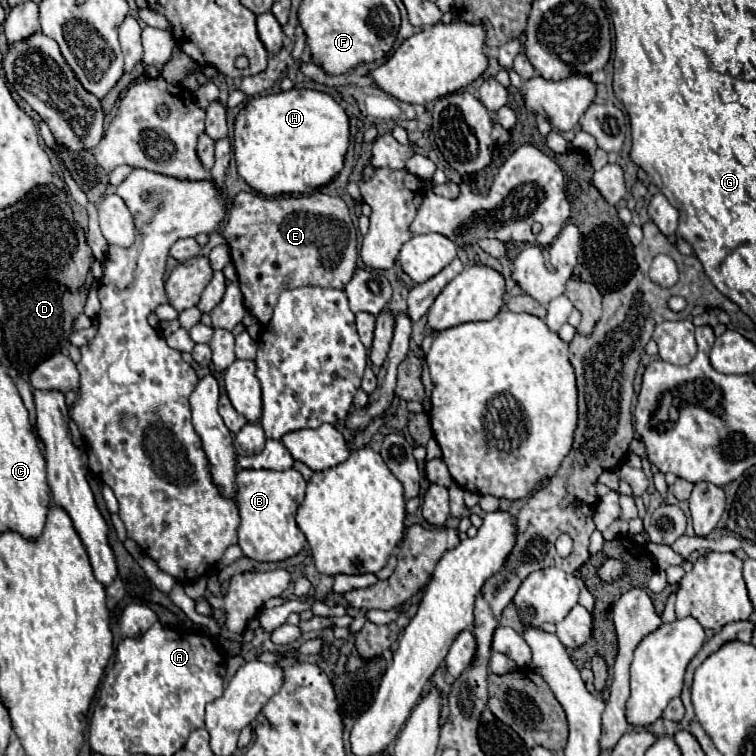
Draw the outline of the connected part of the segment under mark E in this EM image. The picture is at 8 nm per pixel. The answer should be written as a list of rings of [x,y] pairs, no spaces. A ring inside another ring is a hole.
[[[239,192],[231,202],[229,220],[223,234],[231,248],[231,260],[237,268],[245,306],[255,318],[259,318],[261,324],[267,324],[267,320],[271,320],[273,306],[277,304],[277,298],[283,290],[299,286],[323,286],[343,290],[355,272],[357,230],[353,226],[347,204],[339,196],[313,192],[305,196],[263,198],[261,194]]]

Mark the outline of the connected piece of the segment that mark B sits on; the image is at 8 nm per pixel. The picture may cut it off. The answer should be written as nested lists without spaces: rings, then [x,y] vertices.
[[[239,470],[235,476],[239,508],[239,548],[243,556],[257,562],[281,562],[301,552],[305,534],[299,530],[293,514],[305,498],[305,480],[297,470]]]

